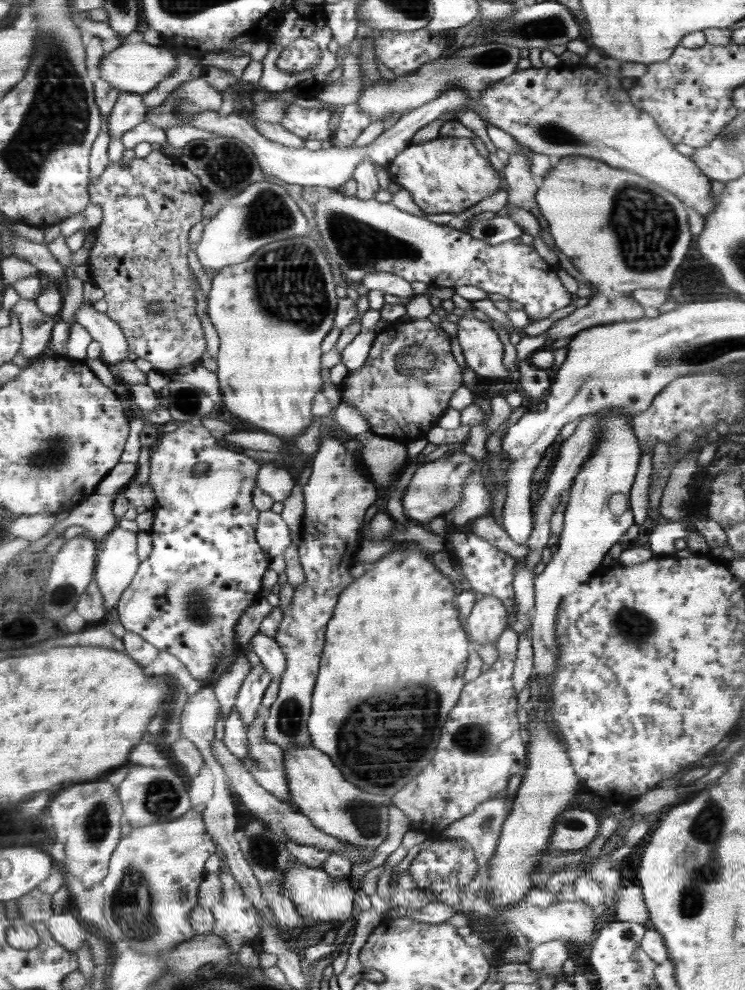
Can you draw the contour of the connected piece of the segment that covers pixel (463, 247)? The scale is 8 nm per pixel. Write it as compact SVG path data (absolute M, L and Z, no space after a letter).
M338 188L332 190L324 190L325 193L316 203L316 207L314 207L315 221L318 225L318 232L320 232L320 236L322 236L322 243L326 245L326 250L328 250L328 254L330 254L330 260L332 260L332 270L338 270L338 273L342 275L342 278L346 280L346 282L350 283L352 280L356 282L357 280L364 280L368 274L374 271L387 272L398 275L400 278L410 281L410 282L425 282L426 284L436 287L436 288L453 288L456 289L457 286L477 286L478 288L482 288L487 293L495 293L503 294L506 298L510 300L516 300L516 302L520 302L524 306L524 312L528 314L528 316L534 320L539 321L543 318L546 318L552 314L552 312L556 312L556 310L560 310L560 308L564 308L568 306L570 302L572 302L572 298L570 298L570 292L566 292L566 288L562 286L562 282L560 282L560 278L558 278L558 274L552 270L552 265L548 263L534 248L533 245L528 244L516 244L516 241L508 241L502 244L497 244L496 246L492 246L491 243L484 242L473 236L467 229L463 229L458 225L448 224L448 225L439 225L430 222L428 219L420 218L420 216L412 216L407 211L399 210L398 207L394 207L389 203L380 203L376 201L376 198L372 198L366 201L360 201L360 199L356 199L355 196L350 198L350 196L344 196L344 194L340 194Z

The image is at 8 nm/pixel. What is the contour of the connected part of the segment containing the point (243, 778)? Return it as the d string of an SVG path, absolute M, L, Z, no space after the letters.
M215 738L213 751L217 761L222 764L230 777L231 781L229 783L232 784L231 791L240 798L242 804L244 804L248 810L250 810L249 812L254 814L258 820L262 820L266 825L271 823L278 824L288 835L286 839L290 841L300 845L317 847L321 850L328 851L330 854L340 854L346 857L352 865L368 862L372 859L369 858L369 856L365 856L363 852L359 852L352 844L346 844L346 842L342 842L340 839L322 832L312 824L312 821L304 813L301 813L299 810L295 811L288 806L284 800L276 798L271 792L262 788L262 786L254 780L254 777L244 768L242 761L230 750L230 747L225 741Z

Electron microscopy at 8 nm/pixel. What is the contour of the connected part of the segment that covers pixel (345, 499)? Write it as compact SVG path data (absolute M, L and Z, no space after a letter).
M330 435L321 438L320 447L312 462L312 472L303 486L305 509L301 524L298 556L304 570L304 582L294 591L291 603L283 610L284 618L273 636L286 657L285 673L279 678L277 700L267 711L264 736L280 745L284 751L311 745L307 722L311 716L315 682L326 647L327 623L334 616L335 607L344 590L352 586L352 567L358 564L360 528L366 510L376 500L376 488L368 482L346 452L342 442Z

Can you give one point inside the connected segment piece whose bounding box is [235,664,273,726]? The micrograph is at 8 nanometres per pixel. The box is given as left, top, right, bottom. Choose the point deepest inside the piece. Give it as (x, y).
(255, 685)

